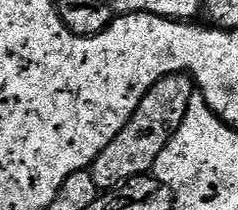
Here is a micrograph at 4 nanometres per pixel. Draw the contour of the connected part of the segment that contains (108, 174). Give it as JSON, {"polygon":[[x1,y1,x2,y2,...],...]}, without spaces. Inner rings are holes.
{"polygon":[[171,73,168,77,153,83,145,99,141,99,137,111,133,111,129,123,125,123,125,127,116,135,113,143,109,143,109,147,105,147,105,151,101,151,101,155,97,155,97,159,89,167,93,183,97,183,101,191,106,191,117,188,124,181,134,177,150,174,157,163,157,155,165,151,177,127,181,127,181,119,185,119,189,111,189,99,195,92,195,83,186,73]]}

